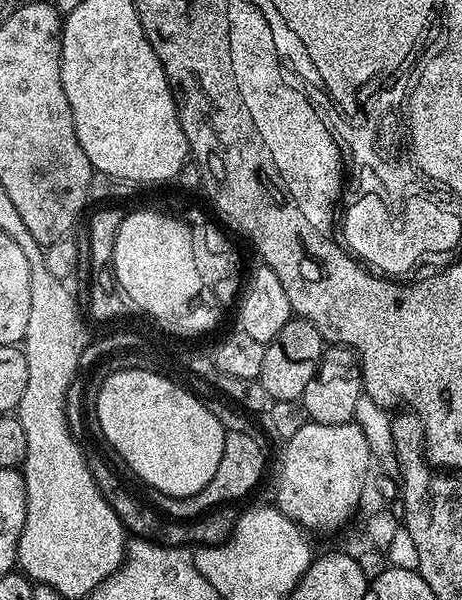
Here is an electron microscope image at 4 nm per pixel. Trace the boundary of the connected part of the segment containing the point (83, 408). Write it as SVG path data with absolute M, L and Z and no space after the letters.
M78 375L71 383L65 400L65 414L67 423L74 437L77 438L81 450L89 459L89 470L111 511L119 515L126 530L134 538L143 541L153 541L157 545L170 546L176 541L179 547L200 547L202 545L221 545L233 534L233 527L237 523L238 510L232 504L218 505L217 508L203 513L192 519L178 519L166 517L157 506L151 504L151 493L149 485L133 476L130 469L125 468L125 460L111 447L111 443L103 435L99 415L97 414L97 394L95 392L95 381L85 375Z

